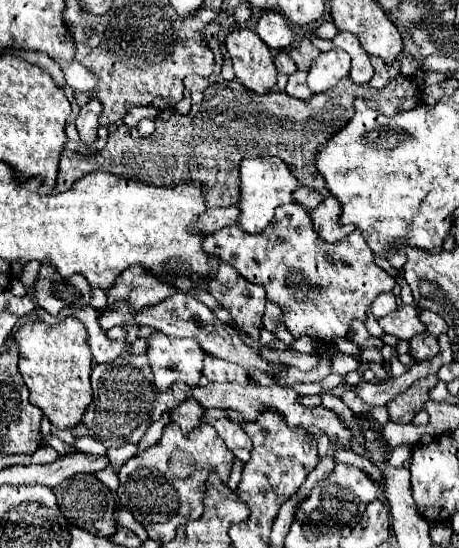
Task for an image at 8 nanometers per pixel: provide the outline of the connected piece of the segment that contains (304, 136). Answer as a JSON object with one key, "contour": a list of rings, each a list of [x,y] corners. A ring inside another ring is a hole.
{"contour":[[[401,75],[385,89],[355,85],[349,77],[345,77],[337,87],[327,93],[313,95],[309,101],[299,101],[279,91],[255,93],[239,81],[213,81],[203,91],[201,103],[193,105],[185,115],[159,119],[153,135],[149,137],[141,137],[137,129],[121,125],[117,131],[109,133],[107,145],[93,155],[63,149],[57,185],[53,191],[67,191],[77,179],[91,171],[107,171],[157,187],[199,181],[203,183],[203,195],[209,207],[227,207],[237,203],[233,199],[233,191],[239,191],[241,185],[239,163],[247,157],[275,155],[289,165],[301,185],[327,193],[325,179],[321,179],[321,173],[317,171],[317,151],[325,147],[325,143],[329,143],[329,139],[353,117],[353,101],[357,97],[365,99],[369,107],[389,117],[397,115],[397,111],[419,105],[419,89],[413,79]]]}

